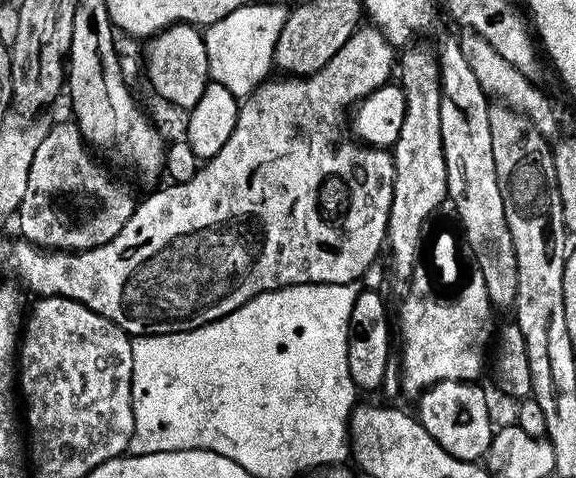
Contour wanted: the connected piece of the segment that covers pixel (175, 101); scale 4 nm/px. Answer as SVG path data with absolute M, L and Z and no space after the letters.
M179 25L161 31L145 44L146 59L150 62L150 83L162 99L167 99L183 113L189 113L199 105L206 87L212 82L208 65L208 49L203 32L197 27Z

